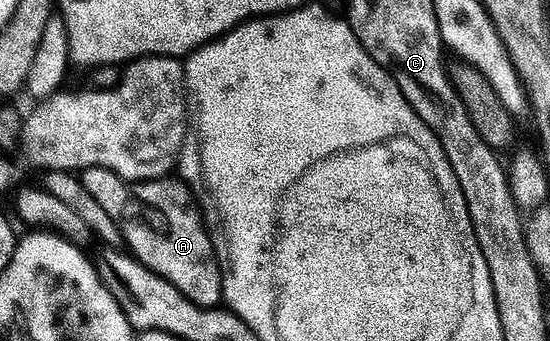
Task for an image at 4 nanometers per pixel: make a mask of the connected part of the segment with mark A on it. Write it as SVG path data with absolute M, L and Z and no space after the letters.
M105 168L82 171L85 188L113 216L113 224L121 228L126 249L135 261L161 275L193 304L206 310L216 309L223 298L223 270L215 255L215 242L203 223L195 194L175 176L155 182L128 182Z

